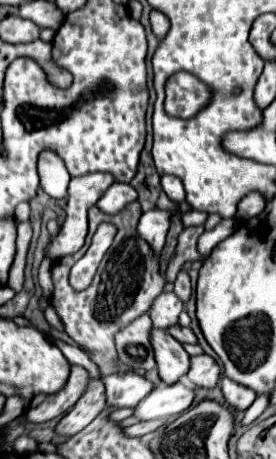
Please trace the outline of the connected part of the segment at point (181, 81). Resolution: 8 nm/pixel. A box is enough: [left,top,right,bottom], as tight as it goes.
[164,72,210,118]

